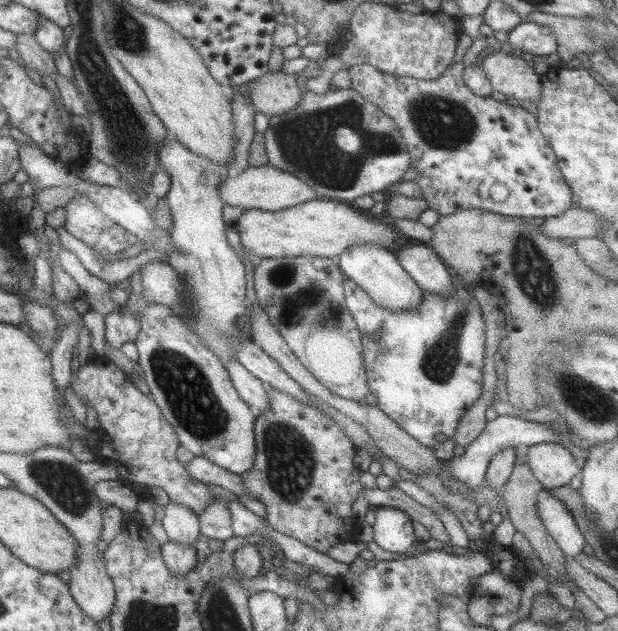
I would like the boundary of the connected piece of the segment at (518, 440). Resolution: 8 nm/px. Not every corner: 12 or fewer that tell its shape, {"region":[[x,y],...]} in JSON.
{"region":[[510,414],[486,422],[445,468],[469,488],[485,484],[505,447],[559,443],[550,424]]}

